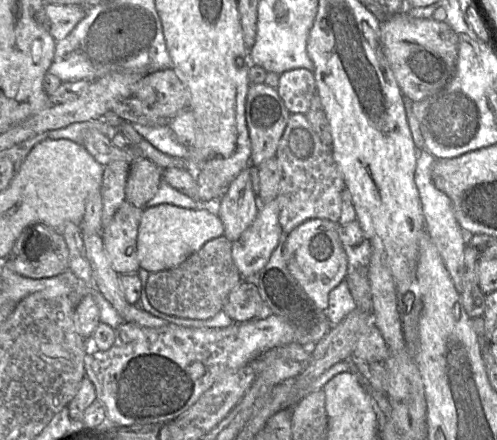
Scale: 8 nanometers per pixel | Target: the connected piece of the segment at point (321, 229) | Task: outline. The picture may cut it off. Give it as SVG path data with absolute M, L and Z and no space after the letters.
M309 219L287 234L286 238L287 268L316 307L323 312L328 307L330 291L345 280L347 273L347 256L339 238L339 227L338 222Z

